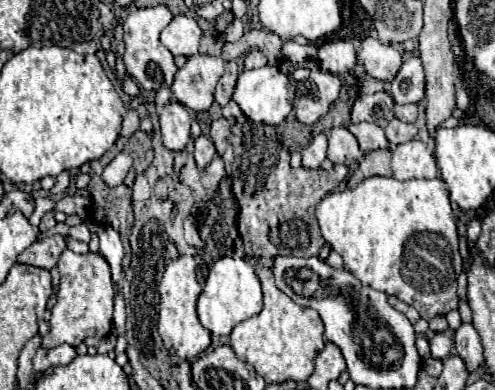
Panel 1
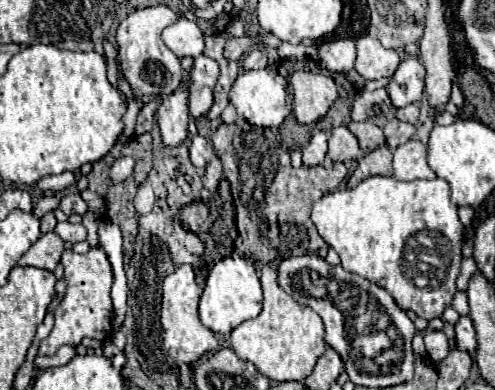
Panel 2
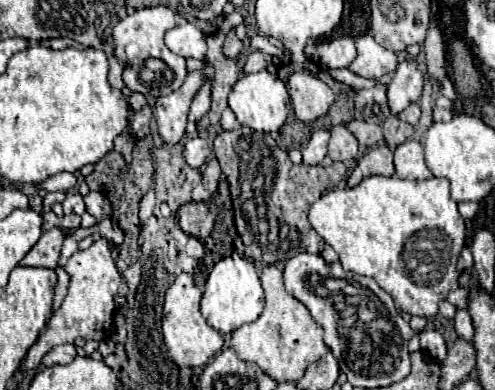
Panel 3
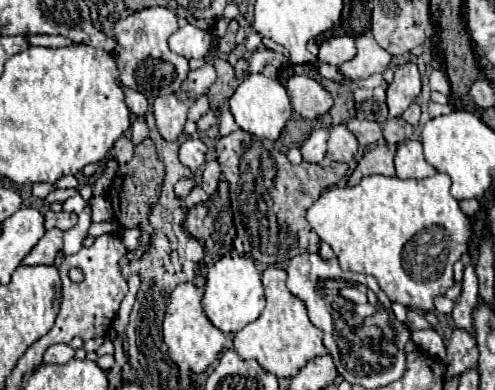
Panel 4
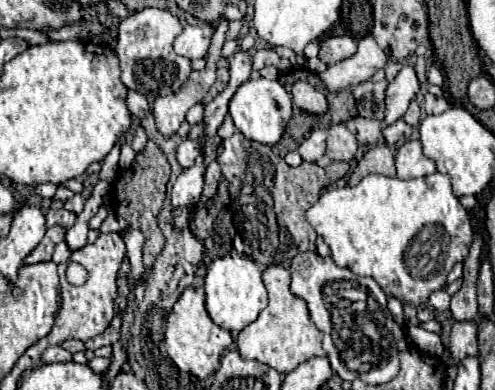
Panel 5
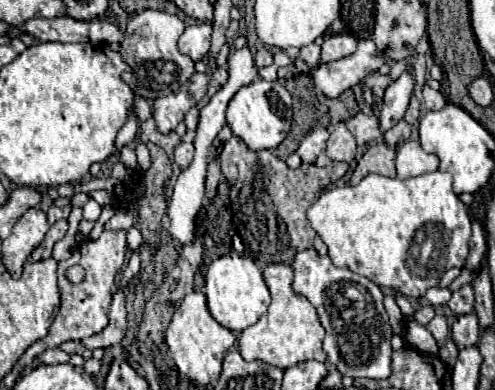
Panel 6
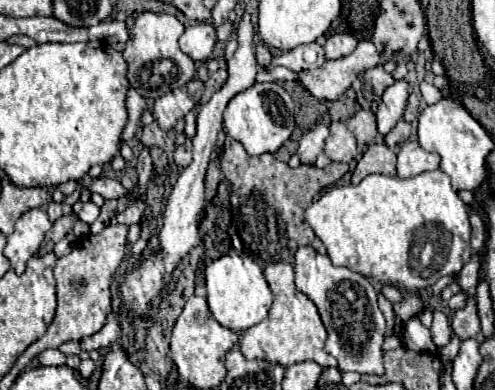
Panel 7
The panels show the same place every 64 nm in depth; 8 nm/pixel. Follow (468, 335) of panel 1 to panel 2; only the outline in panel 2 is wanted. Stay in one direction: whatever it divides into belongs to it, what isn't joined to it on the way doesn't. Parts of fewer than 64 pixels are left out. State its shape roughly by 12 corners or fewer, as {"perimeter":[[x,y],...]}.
{"perimeter":[[468,316],[456,322],[460,350],[476,350],[476,332]]}

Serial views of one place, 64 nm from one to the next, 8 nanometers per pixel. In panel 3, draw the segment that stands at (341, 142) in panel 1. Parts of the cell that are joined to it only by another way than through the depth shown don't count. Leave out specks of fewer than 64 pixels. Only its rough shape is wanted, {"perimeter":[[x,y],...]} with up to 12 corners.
{"perimeter":[[332,126],[328,156],[348,162],[358,154],[358,140],[346,126]]}

